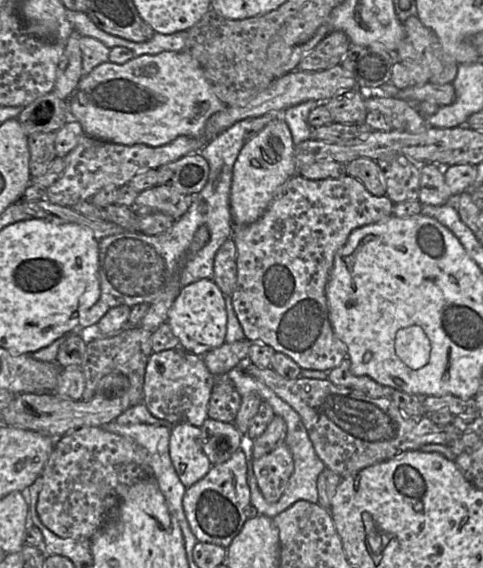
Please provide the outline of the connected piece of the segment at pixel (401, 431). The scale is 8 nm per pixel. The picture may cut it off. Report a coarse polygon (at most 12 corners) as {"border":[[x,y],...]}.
{"border":[[245,369],[342,478],[463,433],[328,379]]}

